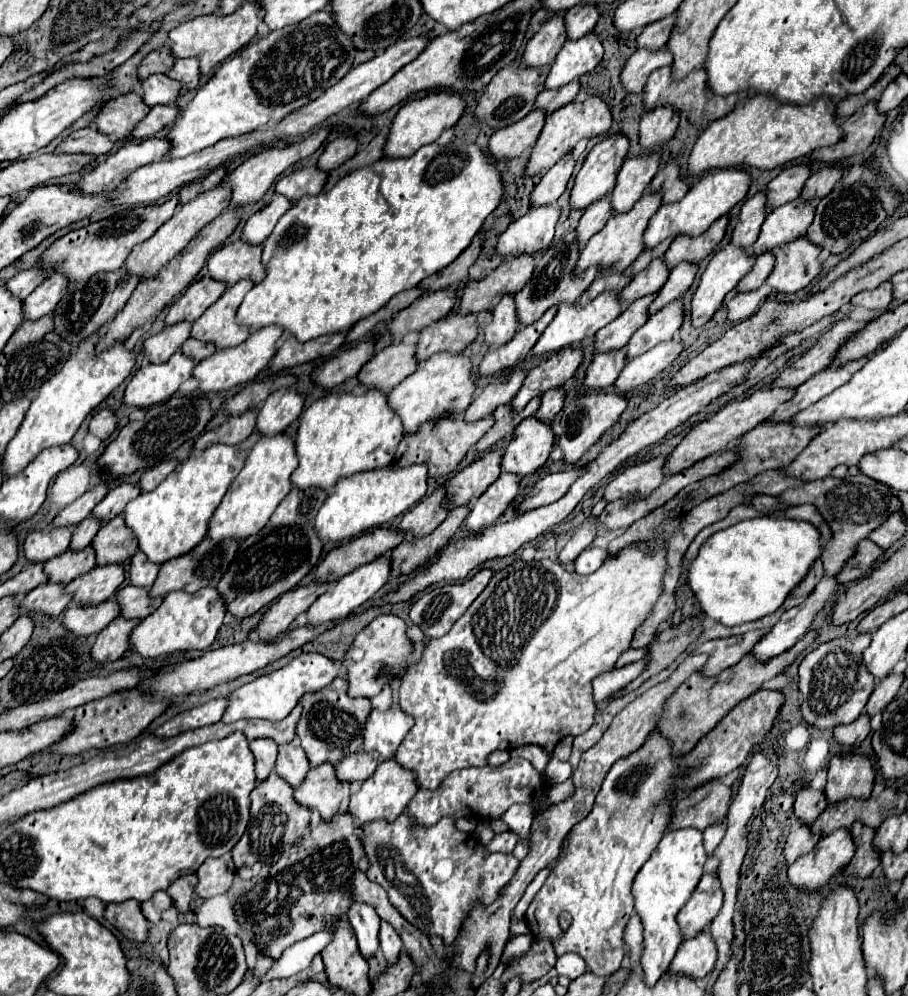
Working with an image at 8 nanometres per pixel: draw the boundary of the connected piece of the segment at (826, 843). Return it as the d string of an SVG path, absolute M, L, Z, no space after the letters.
M834 830L828 836L822 836L816 844L816 848L804 856L800 856L790 868L788 868L788 878L792 884L796 884L802 890L816 890L822 884L826 884L840 868L844 868L854 854L854 842L852 842L852 834L850 830Z

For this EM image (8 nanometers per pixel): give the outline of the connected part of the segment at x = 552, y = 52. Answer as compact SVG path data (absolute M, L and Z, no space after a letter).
M564 14L550 16L542 28L528 40L524 50L524 64L528 66L544 66L552 64L556 54L566 42L566 30L564 30Z

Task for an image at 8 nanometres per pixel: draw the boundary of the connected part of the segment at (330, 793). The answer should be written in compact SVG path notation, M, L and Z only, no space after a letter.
M324 762L308 770L304 782L294 790L296 802L308 808L316 808L324 820L330 820L342 806L342 800L350 798L350 784L336 778L332 764Z

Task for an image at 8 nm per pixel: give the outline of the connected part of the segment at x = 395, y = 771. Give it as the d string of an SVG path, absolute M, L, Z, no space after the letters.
M388 758L388 762L378 764L376 772L362 784L360 792L356 792L350 798L348 812L354 814L360 820L360 824L370 822L370 820L378 820L378 818L386 818L392 822L408 806L408 802L412 800L416 790L418 790L416 774L412 774L412 770L404 770L404 766L400 766L396 762L396 758Z

